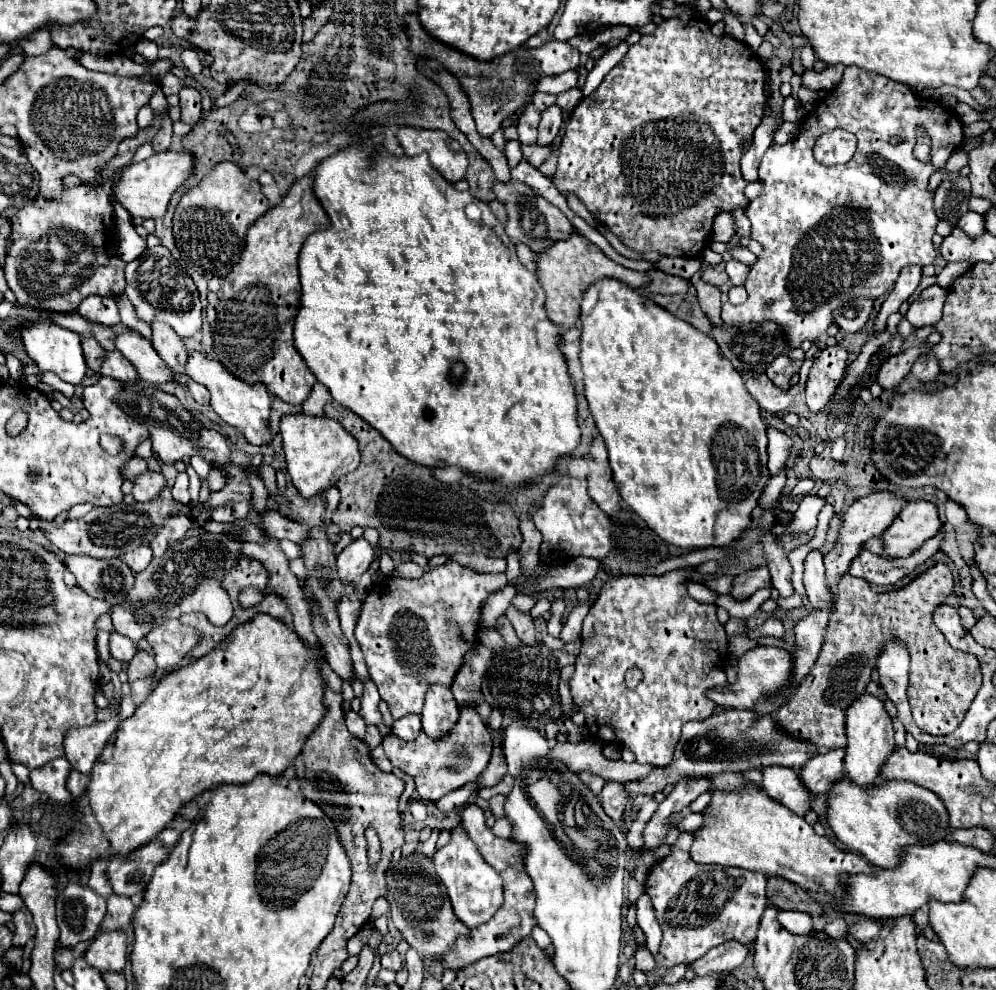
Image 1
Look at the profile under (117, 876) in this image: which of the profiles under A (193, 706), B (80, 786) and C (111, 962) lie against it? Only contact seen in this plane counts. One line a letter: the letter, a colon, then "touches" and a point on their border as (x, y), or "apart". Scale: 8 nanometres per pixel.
A: touches (132, 850)
B: apart
C: apart

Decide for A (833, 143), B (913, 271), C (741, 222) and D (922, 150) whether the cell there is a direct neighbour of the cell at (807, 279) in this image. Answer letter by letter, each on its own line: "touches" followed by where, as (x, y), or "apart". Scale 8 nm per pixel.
A: touches (836, 164)
B: touches (899, 273)
C: touches (749, 221)
D: touches (918, 158)

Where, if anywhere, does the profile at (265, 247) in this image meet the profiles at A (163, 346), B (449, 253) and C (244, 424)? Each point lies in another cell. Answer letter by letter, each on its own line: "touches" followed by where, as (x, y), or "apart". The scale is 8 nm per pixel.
A: apart
B: touches (299, 281)
C: touches (242, 379)

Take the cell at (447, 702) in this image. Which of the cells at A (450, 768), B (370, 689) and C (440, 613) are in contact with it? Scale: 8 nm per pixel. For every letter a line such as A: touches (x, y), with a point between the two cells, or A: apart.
A: touches (444, 734)
B: apart
C: touches (426, 688)

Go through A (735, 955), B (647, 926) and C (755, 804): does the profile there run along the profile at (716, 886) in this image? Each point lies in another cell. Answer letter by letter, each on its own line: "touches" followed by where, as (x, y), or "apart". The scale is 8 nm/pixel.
A: touches (718, 946)
B: touches (658, 922)
C: touches (720, 864)

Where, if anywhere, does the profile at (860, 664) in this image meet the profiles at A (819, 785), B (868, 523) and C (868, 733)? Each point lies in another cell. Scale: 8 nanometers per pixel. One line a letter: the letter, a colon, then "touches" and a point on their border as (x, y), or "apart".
A: touches (831, 749)
B: touches (838, 582)
C: touches (844, 716)

